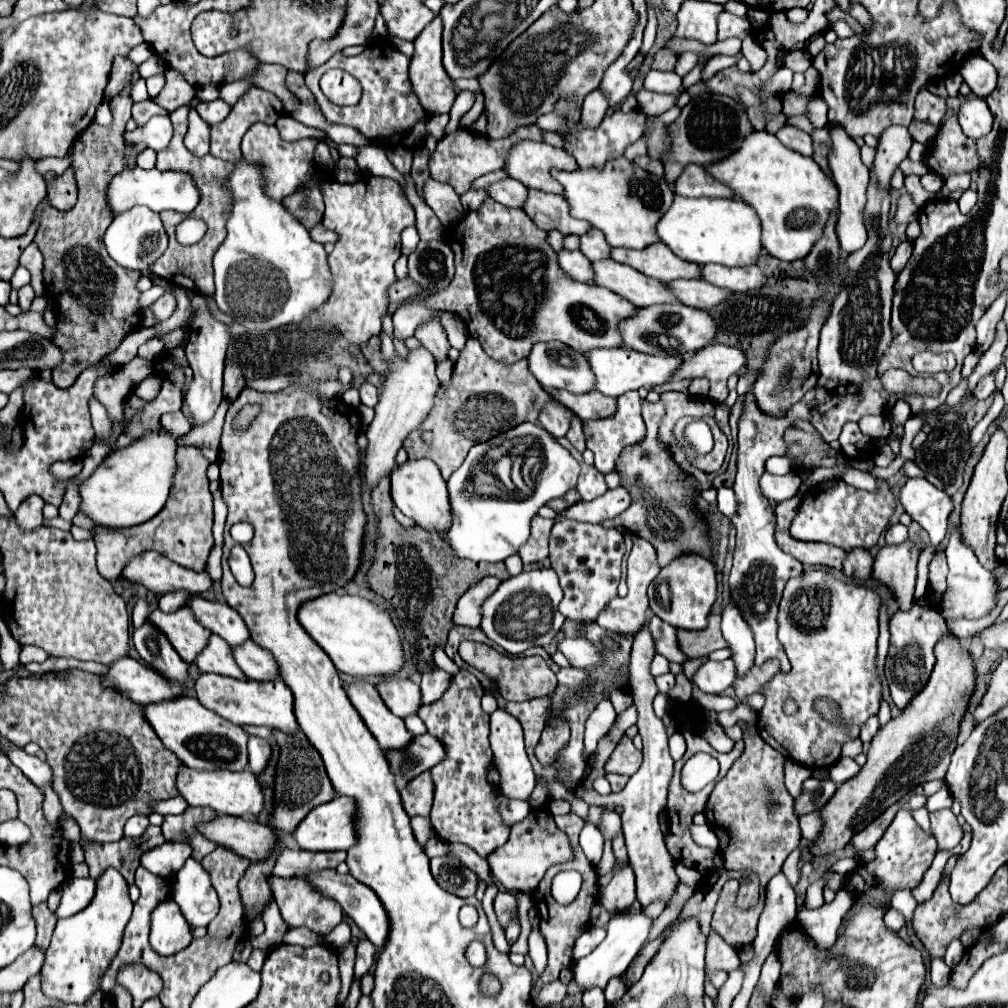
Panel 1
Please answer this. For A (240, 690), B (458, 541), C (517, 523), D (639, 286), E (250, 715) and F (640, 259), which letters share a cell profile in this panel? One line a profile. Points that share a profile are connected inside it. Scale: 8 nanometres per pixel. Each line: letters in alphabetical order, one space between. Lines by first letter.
A E
B C
D
F

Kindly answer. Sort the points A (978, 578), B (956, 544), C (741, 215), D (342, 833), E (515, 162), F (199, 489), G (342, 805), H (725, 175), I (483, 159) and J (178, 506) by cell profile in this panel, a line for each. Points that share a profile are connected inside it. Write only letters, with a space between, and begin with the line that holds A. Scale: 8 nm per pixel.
A B
C
D G
E
F J
H
I

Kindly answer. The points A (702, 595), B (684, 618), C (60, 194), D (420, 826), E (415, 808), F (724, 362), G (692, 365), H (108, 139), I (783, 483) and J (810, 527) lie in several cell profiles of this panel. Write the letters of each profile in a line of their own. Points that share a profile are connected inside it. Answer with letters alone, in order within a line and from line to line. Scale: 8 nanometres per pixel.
A B
C
D
E
F G
H
I
J

